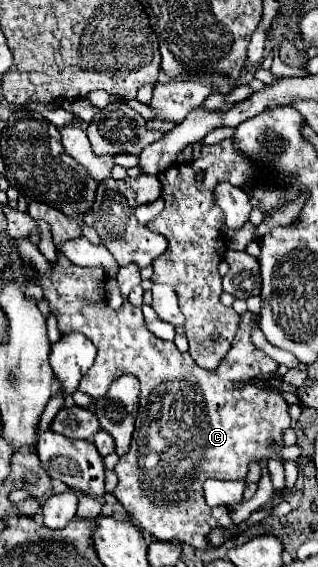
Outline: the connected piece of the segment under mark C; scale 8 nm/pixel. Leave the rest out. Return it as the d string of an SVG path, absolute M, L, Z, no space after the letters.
M62 257L58 263L54 263L52 273L42 275L34 269L26 269L28 277L36 277L38 283L44 289L44 297L50 303L50 311L58 319L60 333L76 331L88 335L88 339L94 339L98 347L98 355L94 365L88 369L88 373L80 381L80 391L88 393L90 397L98 399L104 397L110 383L120 377L122 373L132 373L140 381L140 411L136 417L136 431L132 435L130 453L120 457L114 471L118 475L118 485L112 491L116 499L122 503L122 507L128 511L132 521L140 525L142 531L150 533L158 541L178 541L188 543L194 549L204 551L208 547L206 537L214 527L226 527L234 529L234 521L230 519L230 511L226 505L220 507L208 507L204 501L204 481L206 479L244 479L248 473L250 461L260 461L264 457L280 459L272 447L270 439L276 439L278 445L282 445L282 431L290 427L290 415L288 415L288 403L284 397L276 391L266 391L258 385L248 385L248 379L262 377L266 373L276 371L278 363L256 349L250 341L250 313L240 315L240 327L232 341L232 347L228 355L222 359L220 367L214 371L206 371L194 363L194 359L188 353L180 353L174 341L162 341L154 337L142 317L142 309L130 305L124 301L124 305L114 311L106 303L106 275L102 269L84 269L74 263L64 261Z

